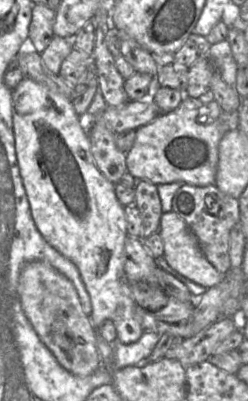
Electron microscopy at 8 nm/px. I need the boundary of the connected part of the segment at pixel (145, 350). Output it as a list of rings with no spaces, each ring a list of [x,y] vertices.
[[[144,332],[140,339],[131,344],[114,344],[113,369],[136,366],[146,362],[161,335],[155,332]]]

